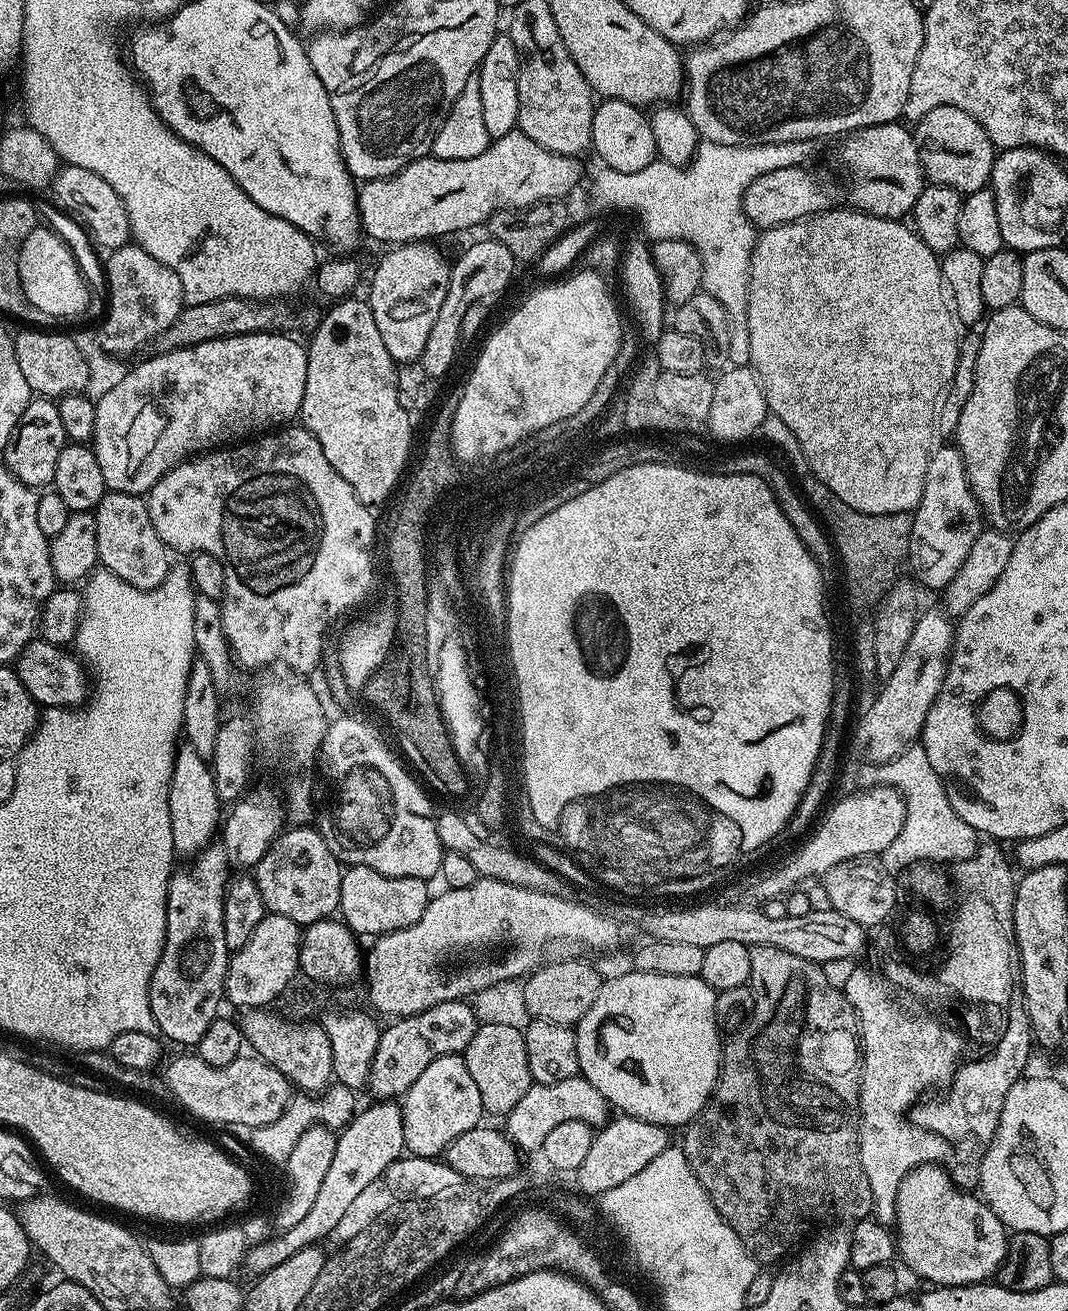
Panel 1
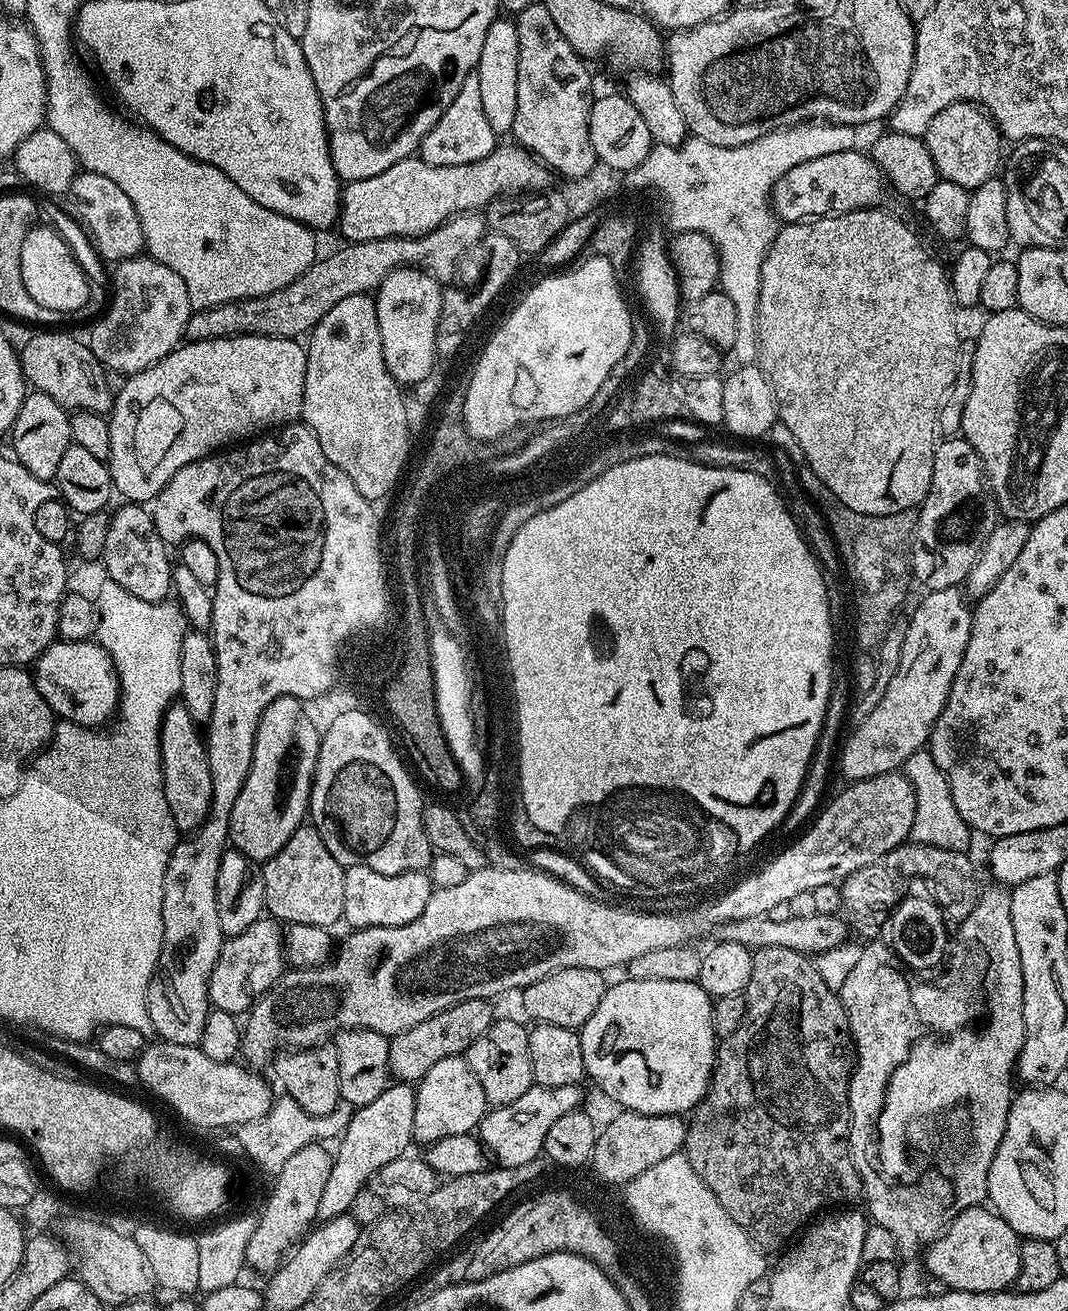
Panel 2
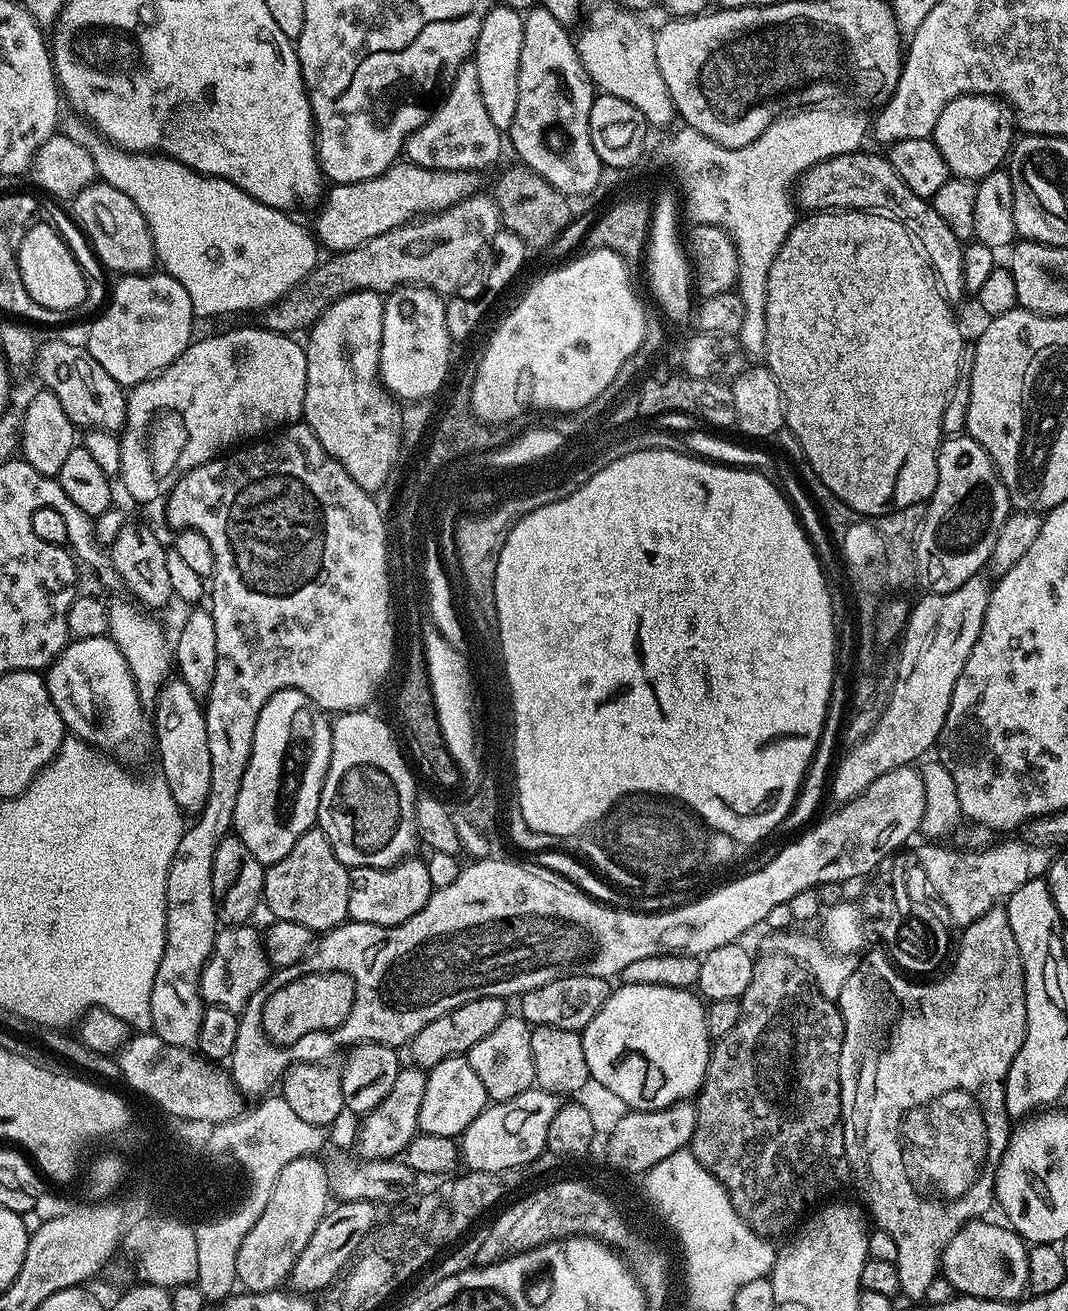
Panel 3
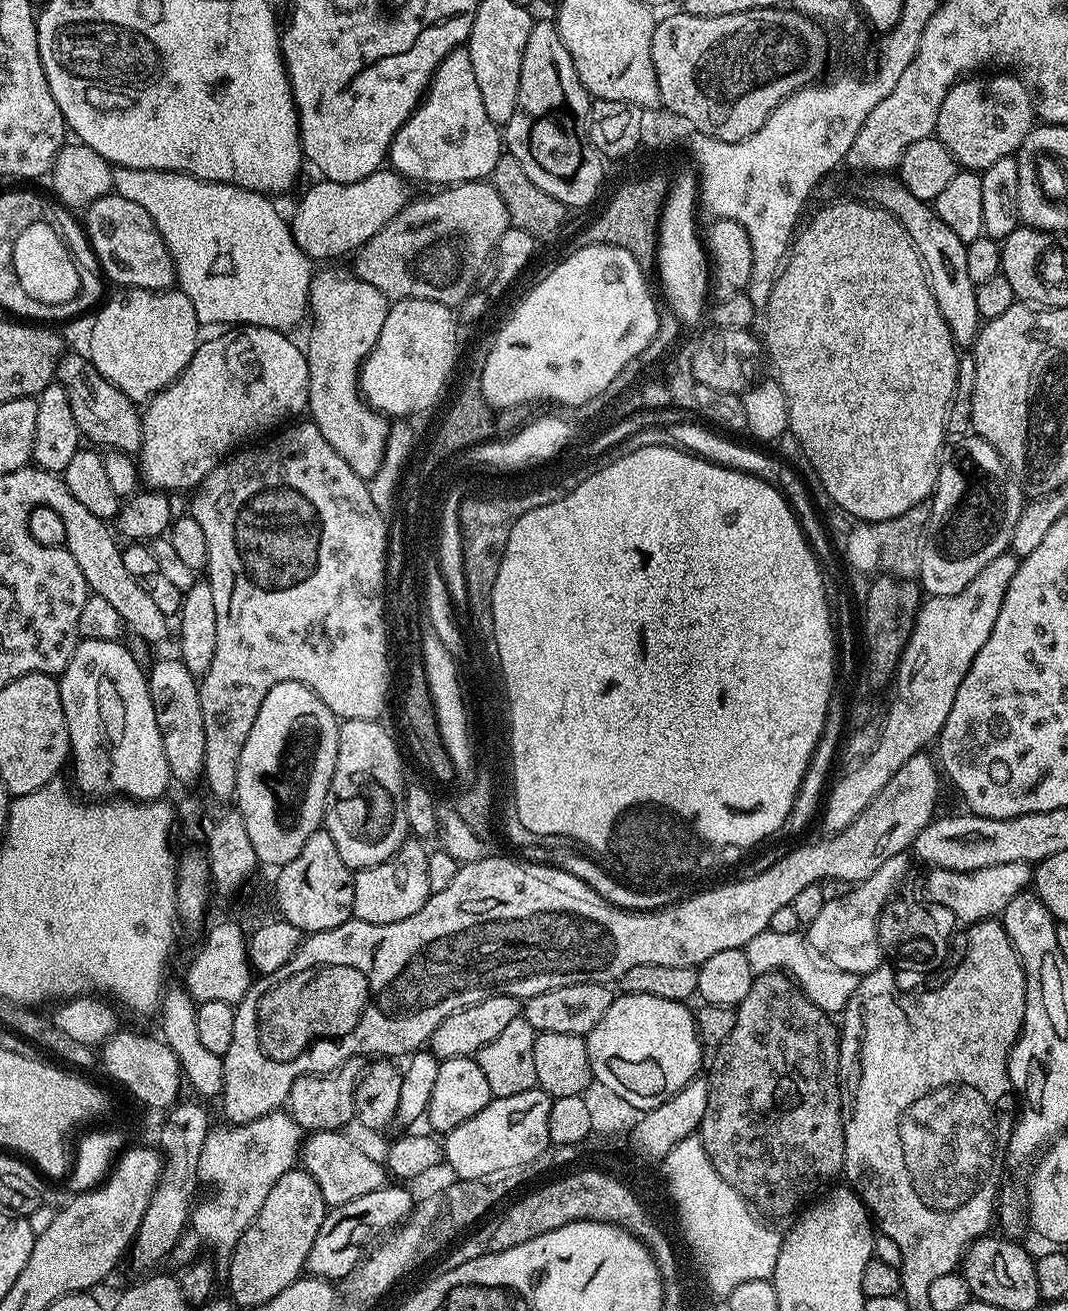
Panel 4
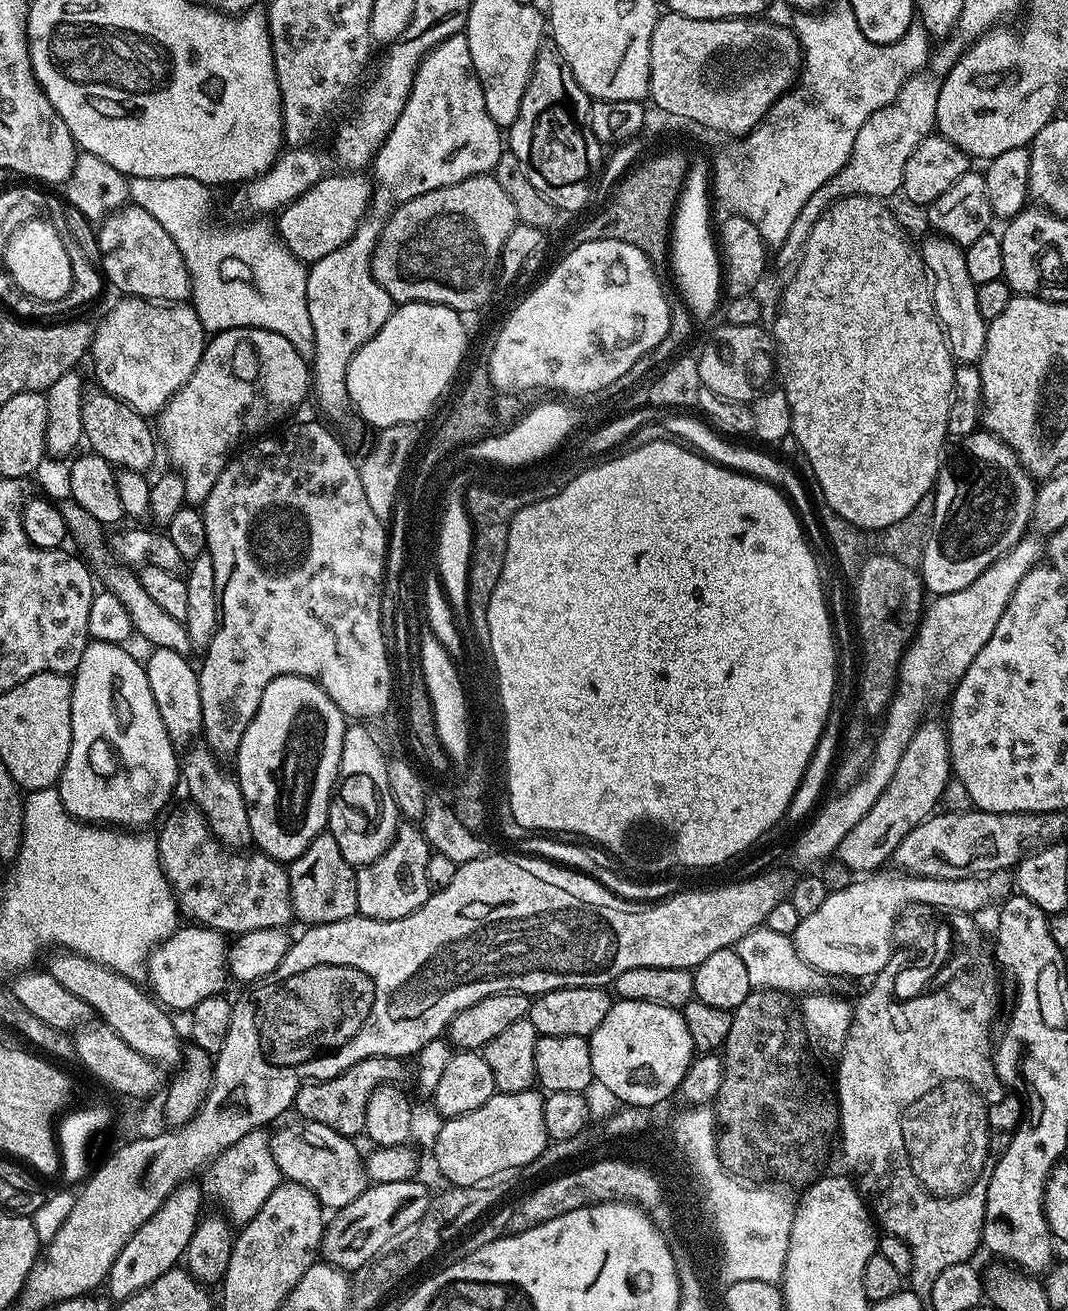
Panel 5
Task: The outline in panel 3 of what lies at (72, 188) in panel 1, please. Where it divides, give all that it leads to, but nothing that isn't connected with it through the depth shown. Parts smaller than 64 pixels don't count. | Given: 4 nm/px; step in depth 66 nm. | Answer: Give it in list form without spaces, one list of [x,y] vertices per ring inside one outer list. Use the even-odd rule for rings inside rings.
[[[97,182],[86,186],[86,190],[82,190],[75,200],[71,201],[70,208],[75,219],[82,222],[84,234],[92,243],[96,257],[109,273],[133,276],[148,273],[157,267],[150,226],[142,210],[134,206],[134,202],[125,192],[109,184]]]

